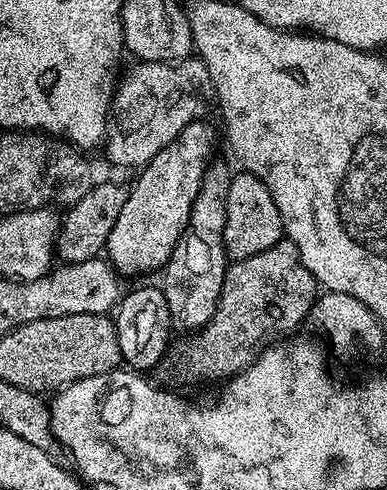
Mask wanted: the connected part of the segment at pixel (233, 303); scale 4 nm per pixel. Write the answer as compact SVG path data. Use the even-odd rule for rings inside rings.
M283 237L282 240L280 240L280 242L278 242L272 249L264 249L264 253L256 253L247 259L233 260L233 262L227 266L224 285L222 286L222 295L218 298L218 304L214 310L214 316L212 316L202 328L182 337L186 339L180 340L178 344L175 342L173 346L169 348L168 360L170 359L171 373L182 383L194 383L197 379L219 379L219 381L222 381L229 376L238 374L238 372L244 370L248 365L252 365L257 355L262 354L263 347L271 342L272 336L270 336L270 334L272 334L273 331L278 334L275 336L286 337L289 336L286 335L289 331L296 330L302 322L305 324L310 314L310 310L314 308L314 300L318 298L319 294L320 288L318 282L312 277L312 273L308 273L308 269L304 269L304 261L300 261L300 253L296 249L296 245L292 245L292 241L285 237Z

